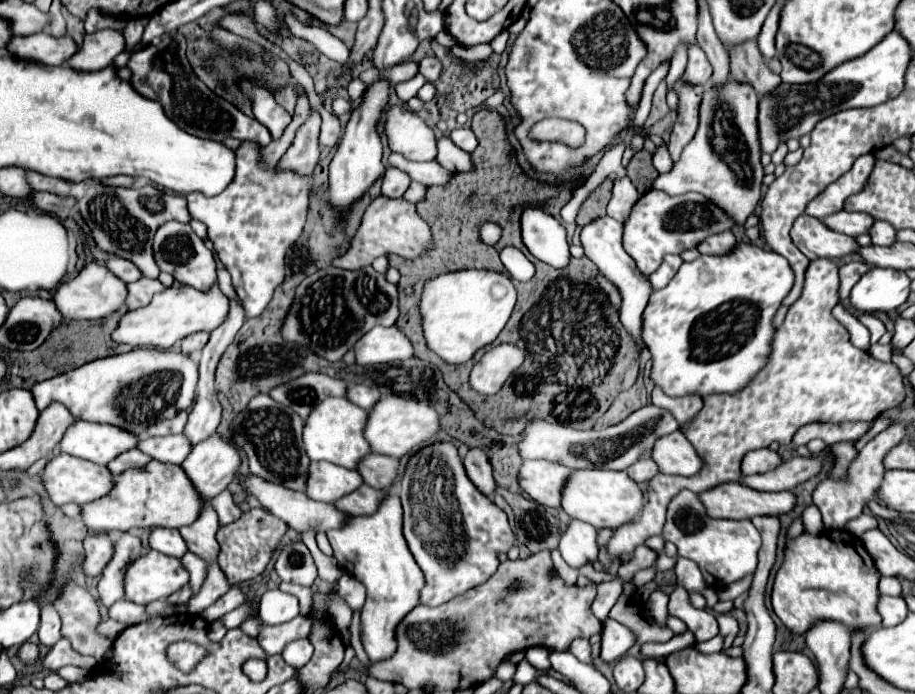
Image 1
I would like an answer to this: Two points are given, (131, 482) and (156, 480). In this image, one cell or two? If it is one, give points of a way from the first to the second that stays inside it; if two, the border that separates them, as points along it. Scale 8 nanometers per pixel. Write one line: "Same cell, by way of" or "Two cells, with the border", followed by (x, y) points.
Same cell, by way of (143, 479)

